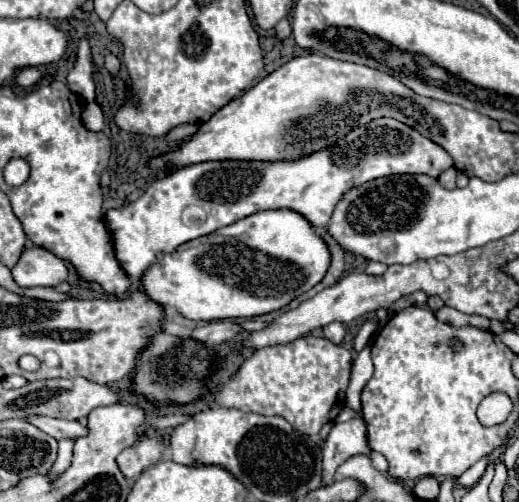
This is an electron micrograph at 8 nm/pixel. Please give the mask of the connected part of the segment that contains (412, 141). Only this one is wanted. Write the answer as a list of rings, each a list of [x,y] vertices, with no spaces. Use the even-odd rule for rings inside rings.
[[[376,118],[354,128],[336,144],[294,162],[216,160],[184,166],[156,180],[136,202],[108,210],[104,224],[122,270],[130,278],[140,278],[156,262],[158,254],[174,252],[180,244],[234,224],[254,212],[290,208],[318,228],[330,222],[336,204],[350,188],[390,174],[428,174],[438,178],[450,166],[452,158],[440,144],[394,118]]]

